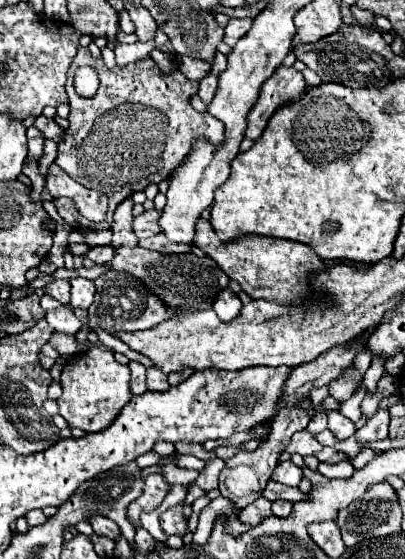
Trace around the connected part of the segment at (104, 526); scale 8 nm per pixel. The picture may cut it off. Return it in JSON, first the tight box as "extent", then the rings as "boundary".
{"extent":[89,515,119,539],"boundary":[[[97,515],[97,517],[89,517],[89,523],[91,523],[91,527],[93,527],[93,531],[97,533],[97,535],[107,535],[107,537],[111,537],[111,539],[117,539],[119,537],[119,529],[117,529],[117,525],[113,523],[113,521],[109,521],[109,517],[103,517],[103,515]]]}

